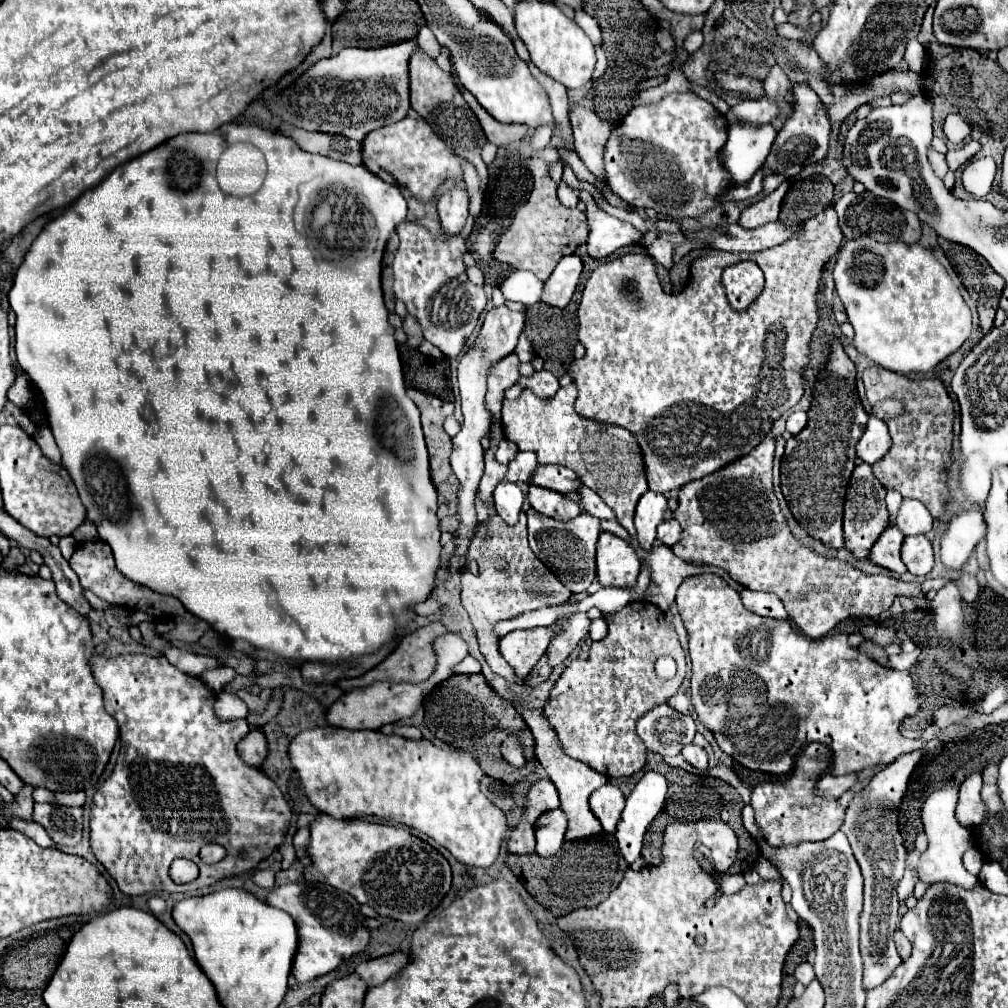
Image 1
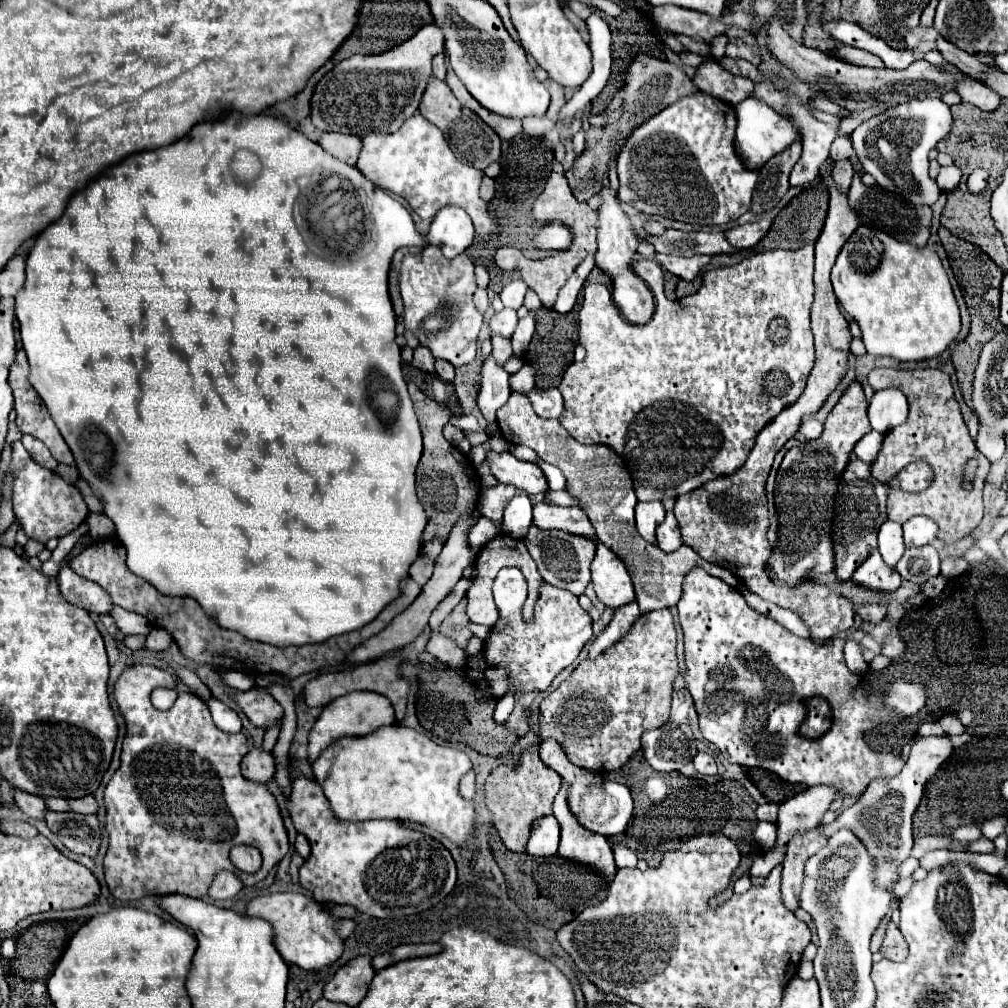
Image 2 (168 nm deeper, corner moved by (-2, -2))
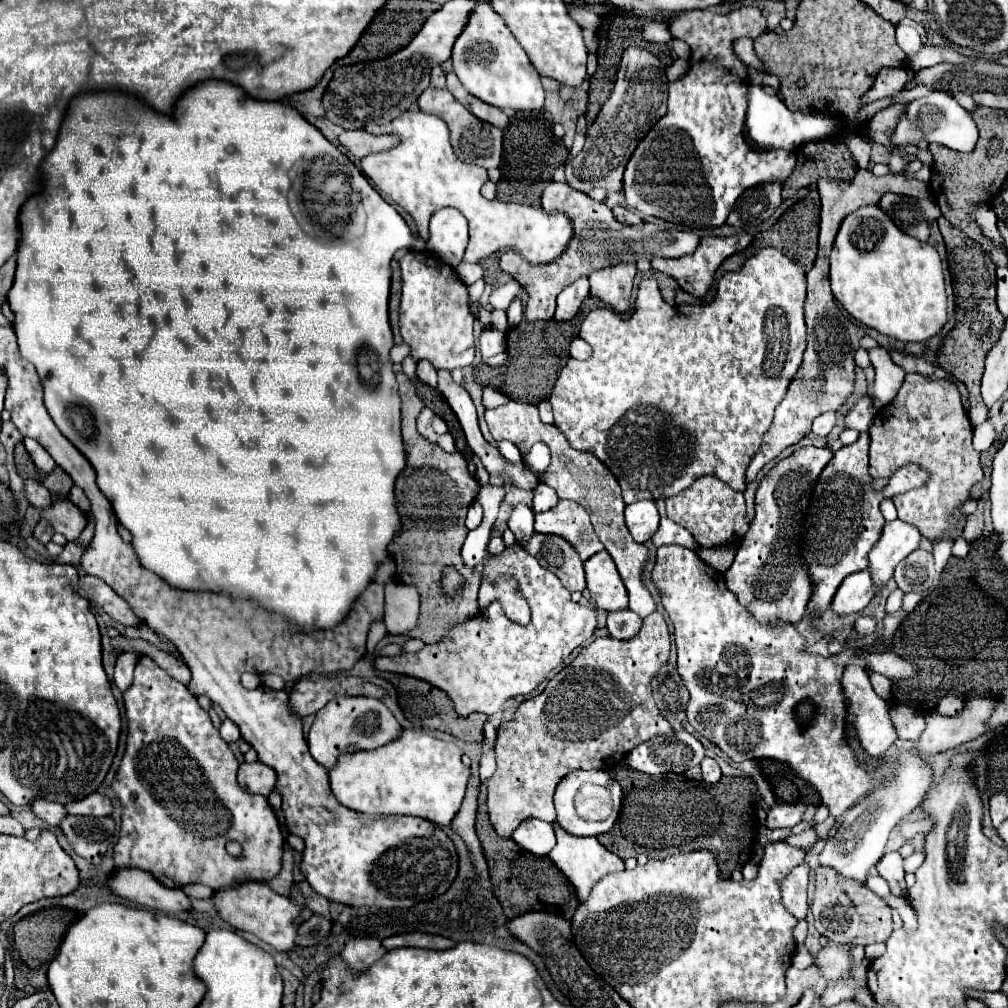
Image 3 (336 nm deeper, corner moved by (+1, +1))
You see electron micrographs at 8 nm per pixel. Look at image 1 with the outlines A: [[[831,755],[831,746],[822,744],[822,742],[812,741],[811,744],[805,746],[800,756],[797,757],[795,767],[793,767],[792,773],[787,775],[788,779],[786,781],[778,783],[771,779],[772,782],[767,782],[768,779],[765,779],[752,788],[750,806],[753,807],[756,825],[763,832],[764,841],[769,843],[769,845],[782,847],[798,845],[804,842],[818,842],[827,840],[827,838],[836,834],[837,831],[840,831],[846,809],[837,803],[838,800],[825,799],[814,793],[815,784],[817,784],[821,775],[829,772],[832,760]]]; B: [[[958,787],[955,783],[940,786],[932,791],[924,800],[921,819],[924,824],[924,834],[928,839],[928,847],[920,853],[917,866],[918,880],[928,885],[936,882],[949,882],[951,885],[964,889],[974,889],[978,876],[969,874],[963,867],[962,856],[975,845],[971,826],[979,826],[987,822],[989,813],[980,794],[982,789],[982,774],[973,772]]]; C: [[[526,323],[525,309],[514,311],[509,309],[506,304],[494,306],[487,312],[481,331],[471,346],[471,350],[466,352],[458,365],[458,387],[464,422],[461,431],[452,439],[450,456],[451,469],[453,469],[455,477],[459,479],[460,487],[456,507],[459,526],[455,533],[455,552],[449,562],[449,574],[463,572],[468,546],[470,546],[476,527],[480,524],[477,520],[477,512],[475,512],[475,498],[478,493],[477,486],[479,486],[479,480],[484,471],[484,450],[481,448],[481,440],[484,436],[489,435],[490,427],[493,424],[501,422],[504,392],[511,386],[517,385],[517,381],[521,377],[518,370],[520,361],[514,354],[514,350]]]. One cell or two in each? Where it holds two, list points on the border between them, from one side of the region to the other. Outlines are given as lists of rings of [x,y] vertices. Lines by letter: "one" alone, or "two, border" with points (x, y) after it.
A: one
B: two, border (960, 787), (955, 807), (955, 816), (964, 826), (970, 828)
C: two, border (513, 353), (498, 360), (486, 374), (487, 389), (484, 401), (490, 414), (491, 426)

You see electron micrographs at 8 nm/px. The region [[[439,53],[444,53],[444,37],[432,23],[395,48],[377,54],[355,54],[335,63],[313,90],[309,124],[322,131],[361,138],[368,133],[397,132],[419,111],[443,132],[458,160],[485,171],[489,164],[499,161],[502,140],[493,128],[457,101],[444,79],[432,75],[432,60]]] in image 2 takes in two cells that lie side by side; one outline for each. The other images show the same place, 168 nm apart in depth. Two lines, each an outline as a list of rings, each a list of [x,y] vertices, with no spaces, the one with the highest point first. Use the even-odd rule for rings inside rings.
[[[432,23],[395,48],[377,54],[355,54],[335,63],[313,90],[309,124],[322,131],[360,138],[368,133],[397,132],[418,111],[432,75],[433,57],[439,53],[444,53],[444,37]]]
[[[434,75],[429,77],[418,111],[426,120],[429,120],[431,124],[437,126],[443,132],[446,141],[450,143],[454,156],[461,162],[473,166],[476,170],[485,171],[489,164],[499,161],[502,140],[500,140],[498,134],[489,125],[483,123],[475,113],[457,101],[444,79],[440,80]]]

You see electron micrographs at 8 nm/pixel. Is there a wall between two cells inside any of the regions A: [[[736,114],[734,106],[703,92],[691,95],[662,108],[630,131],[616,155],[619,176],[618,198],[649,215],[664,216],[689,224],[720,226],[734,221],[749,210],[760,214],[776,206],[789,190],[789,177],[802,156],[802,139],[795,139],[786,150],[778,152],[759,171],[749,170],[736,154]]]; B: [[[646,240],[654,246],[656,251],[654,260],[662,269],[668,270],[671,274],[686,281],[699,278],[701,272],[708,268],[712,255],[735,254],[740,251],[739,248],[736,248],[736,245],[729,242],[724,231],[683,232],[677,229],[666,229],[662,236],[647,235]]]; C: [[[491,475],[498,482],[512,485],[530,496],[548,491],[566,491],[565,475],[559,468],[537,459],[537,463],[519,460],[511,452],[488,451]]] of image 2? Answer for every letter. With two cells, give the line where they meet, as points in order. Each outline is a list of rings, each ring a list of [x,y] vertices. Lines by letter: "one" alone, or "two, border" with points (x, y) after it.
A: two, border (758, 171), (751, 196), (750, 209)
B: two, border (656, 253), (673, 253), (685, 256), (705, 254), (710, 258)
C: two, border (537, 463), (546, 478), (550, 490)

